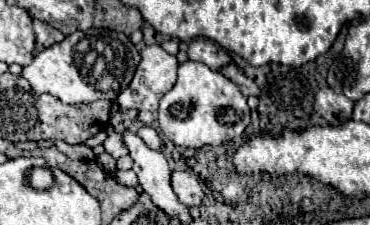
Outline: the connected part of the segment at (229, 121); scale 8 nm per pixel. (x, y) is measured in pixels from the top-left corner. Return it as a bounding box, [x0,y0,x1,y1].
[157,60,249,146]

